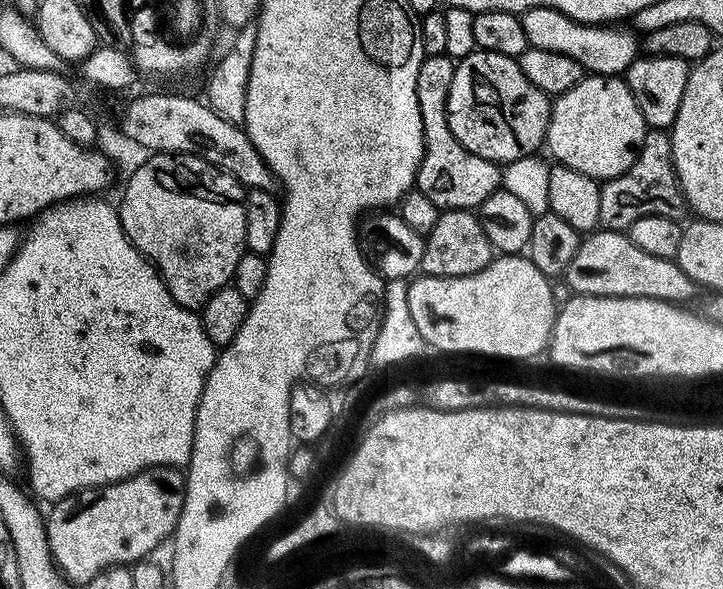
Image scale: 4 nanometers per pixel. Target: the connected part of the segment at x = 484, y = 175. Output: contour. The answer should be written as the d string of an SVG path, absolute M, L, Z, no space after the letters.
M425 56L422 66L418 66L418 110L422 110L422 134L424 135L424 153L418 166L415 191L426 194L430 202L441 210L479 209L490 194L502 184L501 165L492 160L478 158L478 154L470 154L458 138L450 130L448 121L448 95L450 82L454 78L457 61L451 56Z

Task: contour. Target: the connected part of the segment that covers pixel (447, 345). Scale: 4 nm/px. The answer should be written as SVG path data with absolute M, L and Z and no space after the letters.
M500 254L493 258L485 268L469 276L417 275L408 285L410 315L414 318L414 323L418 326L418 331L422 334L424 343L429 349L437 348L440 352L473 352L476 356L501 356L504 360L528 360L531 356L538 355L539 352L543 353L552 338L552 327L558 311L558 299L556 300L556 296L548 284L551 284L549 277L544 276L542 270L538 270L538 266L534 266L532 260L520 254Z

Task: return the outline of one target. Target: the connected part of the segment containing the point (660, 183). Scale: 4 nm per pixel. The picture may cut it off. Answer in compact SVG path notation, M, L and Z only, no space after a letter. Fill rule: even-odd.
M648 128L630 170L600 184L599 227L609 232L627 233L631 224L638 222L638 218L646 218L646 214L662 214L662 218L683 221L684 212L686 201L672 161L671 135L662 128Z

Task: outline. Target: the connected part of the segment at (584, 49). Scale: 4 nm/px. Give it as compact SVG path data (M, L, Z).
M532 7L521 13L523 30L531 47L554 50L574 58L589 75L620 76L640 54L639 35L620 24L582 24L552 7Z

